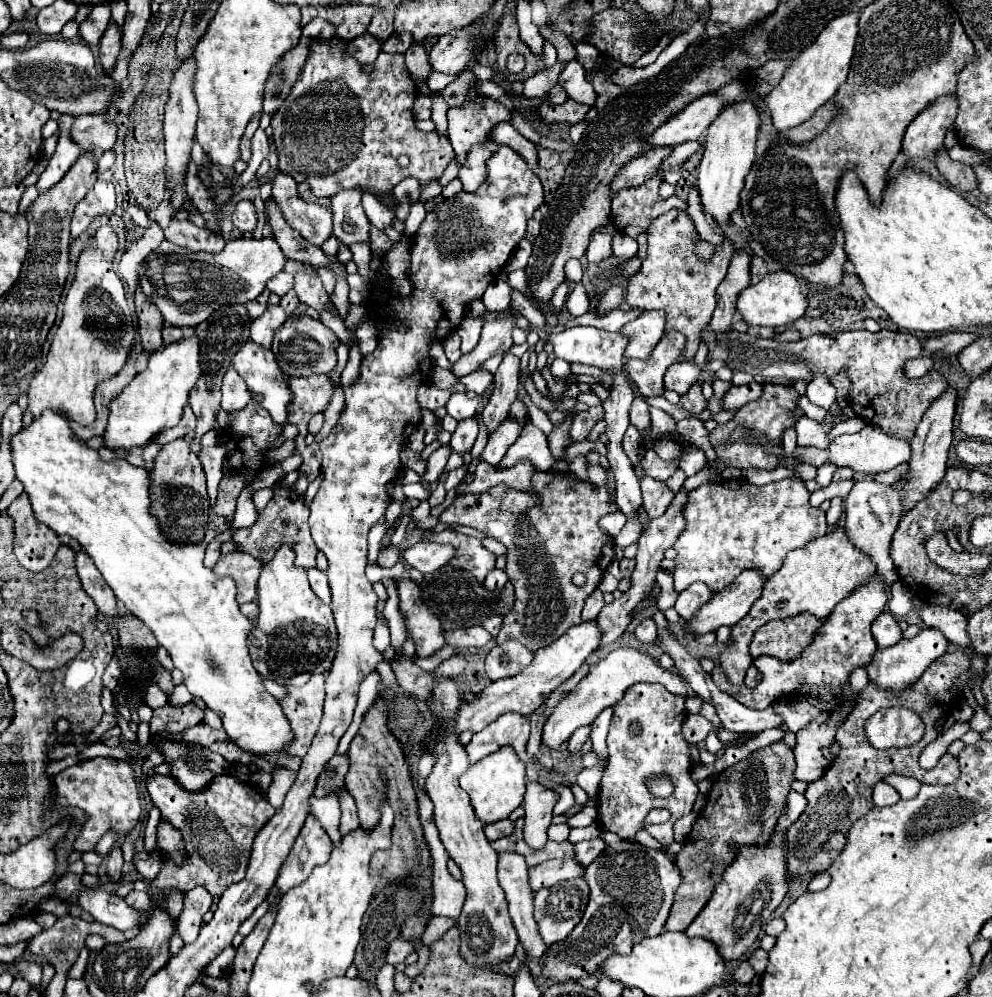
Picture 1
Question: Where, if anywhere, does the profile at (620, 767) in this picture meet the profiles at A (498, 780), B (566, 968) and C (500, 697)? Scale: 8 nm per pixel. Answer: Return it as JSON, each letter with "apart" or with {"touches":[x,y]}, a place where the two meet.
{"A":"apart","B":{"touches":[617,835]},"C":"apart"}

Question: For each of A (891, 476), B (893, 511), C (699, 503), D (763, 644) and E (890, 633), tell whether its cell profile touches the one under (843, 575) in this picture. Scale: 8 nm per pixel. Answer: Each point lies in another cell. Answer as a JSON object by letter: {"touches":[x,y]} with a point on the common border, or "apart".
{"A":"apart","B":{"touches":[859,548]},"C":{"touches":[794,549]},"D":{"touches":[780,619]},"E":"apart"}

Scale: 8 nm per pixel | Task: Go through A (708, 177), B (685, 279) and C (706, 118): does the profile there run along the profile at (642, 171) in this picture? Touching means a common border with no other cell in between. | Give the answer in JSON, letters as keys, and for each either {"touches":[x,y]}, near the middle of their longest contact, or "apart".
{"A":"apart","B":"apart","C":{"touches":[660,147]}}

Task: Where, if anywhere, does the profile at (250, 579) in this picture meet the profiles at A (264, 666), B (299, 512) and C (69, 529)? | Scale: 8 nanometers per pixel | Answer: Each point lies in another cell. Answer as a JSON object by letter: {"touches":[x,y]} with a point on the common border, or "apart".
{"A":{"touches":[257,581]},"B":{"touches":[252,555]},"C":{"touches":[233,581]}}

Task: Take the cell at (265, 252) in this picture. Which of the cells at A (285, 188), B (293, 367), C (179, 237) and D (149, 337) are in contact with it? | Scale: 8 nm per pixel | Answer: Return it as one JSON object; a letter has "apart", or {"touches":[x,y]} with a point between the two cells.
{"A":"apart","B":"apart","C":{"touches":[196,250]},"D":{"touches":[152,304]}}

